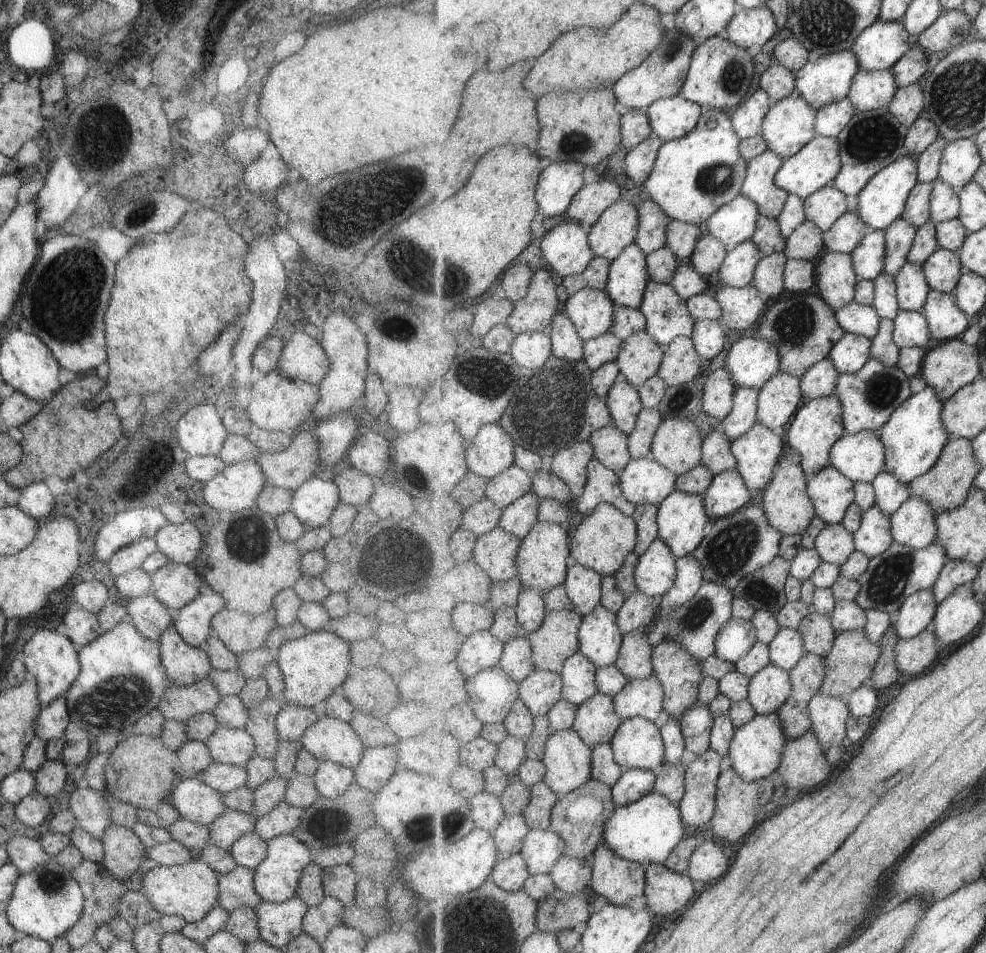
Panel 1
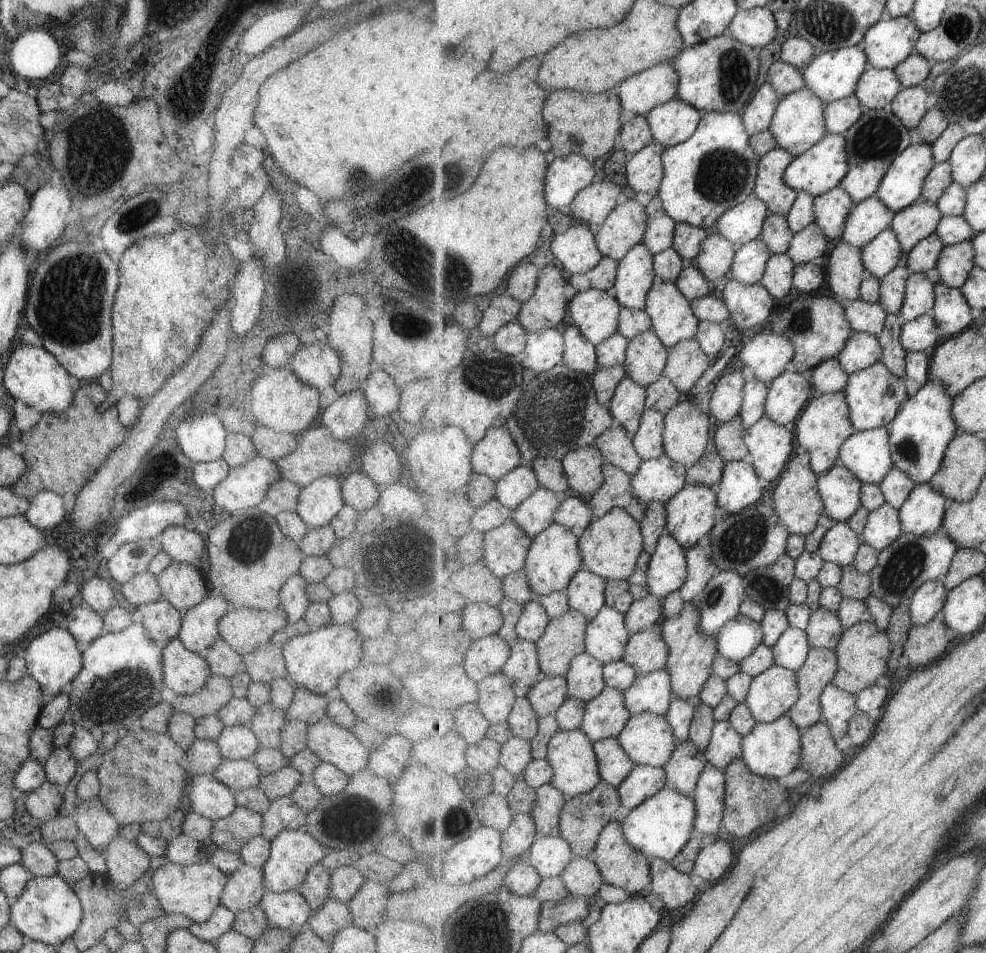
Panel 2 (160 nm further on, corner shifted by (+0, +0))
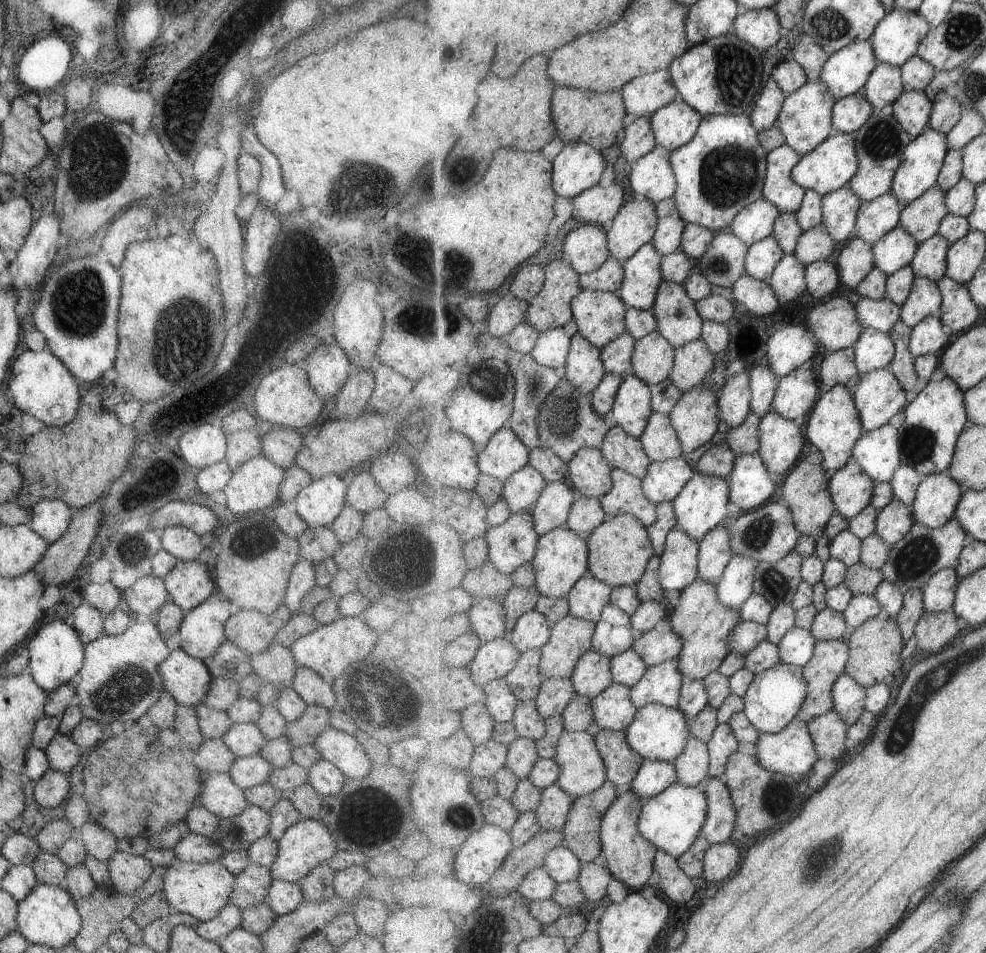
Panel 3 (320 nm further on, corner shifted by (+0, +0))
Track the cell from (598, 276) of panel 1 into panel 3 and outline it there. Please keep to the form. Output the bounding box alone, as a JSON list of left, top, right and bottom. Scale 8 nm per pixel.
[582,256,624,293]

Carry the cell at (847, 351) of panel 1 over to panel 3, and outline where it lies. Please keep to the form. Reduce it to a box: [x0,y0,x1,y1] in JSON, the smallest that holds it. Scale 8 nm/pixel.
[855,327,895,376]

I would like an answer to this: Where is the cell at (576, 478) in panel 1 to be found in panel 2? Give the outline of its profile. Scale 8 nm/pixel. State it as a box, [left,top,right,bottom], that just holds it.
[561,445,605,500]

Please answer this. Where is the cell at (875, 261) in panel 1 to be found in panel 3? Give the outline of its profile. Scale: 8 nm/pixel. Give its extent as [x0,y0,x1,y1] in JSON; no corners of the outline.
[874,228,918,276]

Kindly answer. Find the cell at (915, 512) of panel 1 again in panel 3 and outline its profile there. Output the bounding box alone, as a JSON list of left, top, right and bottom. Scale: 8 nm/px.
[912,472,964,529]

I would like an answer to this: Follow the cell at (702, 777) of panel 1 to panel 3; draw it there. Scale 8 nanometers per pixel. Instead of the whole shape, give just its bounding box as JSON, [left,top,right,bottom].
[701,777,737,844]

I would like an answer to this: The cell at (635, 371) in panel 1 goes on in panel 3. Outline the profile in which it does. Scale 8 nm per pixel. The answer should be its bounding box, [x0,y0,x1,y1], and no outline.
[632,330,676,386]

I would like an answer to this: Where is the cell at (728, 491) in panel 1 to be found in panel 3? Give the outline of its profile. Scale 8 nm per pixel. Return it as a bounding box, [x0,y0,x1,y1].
[728,453,777,512]

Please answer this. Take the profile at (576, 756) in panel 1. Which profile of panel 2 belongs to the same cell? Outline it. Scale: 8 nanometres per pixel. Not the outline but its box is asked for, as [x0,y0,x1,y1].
[548,730,603,800]

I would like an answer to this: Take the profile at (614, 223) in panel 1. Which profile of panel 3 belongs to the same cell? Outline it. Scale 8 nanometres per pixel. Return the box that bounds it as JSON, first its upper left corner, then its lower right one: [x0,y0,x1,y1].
[607,197,657,264]

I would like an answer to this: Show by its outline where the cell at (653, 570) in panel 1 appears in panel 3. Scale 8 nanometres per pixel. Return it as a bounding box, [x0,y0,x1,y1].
[659,528,699,593]

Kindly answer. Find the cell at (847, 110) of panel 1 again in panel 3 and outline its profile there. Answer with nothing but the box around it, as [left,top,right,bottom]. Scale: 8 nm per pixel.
[834,88,874,134]

